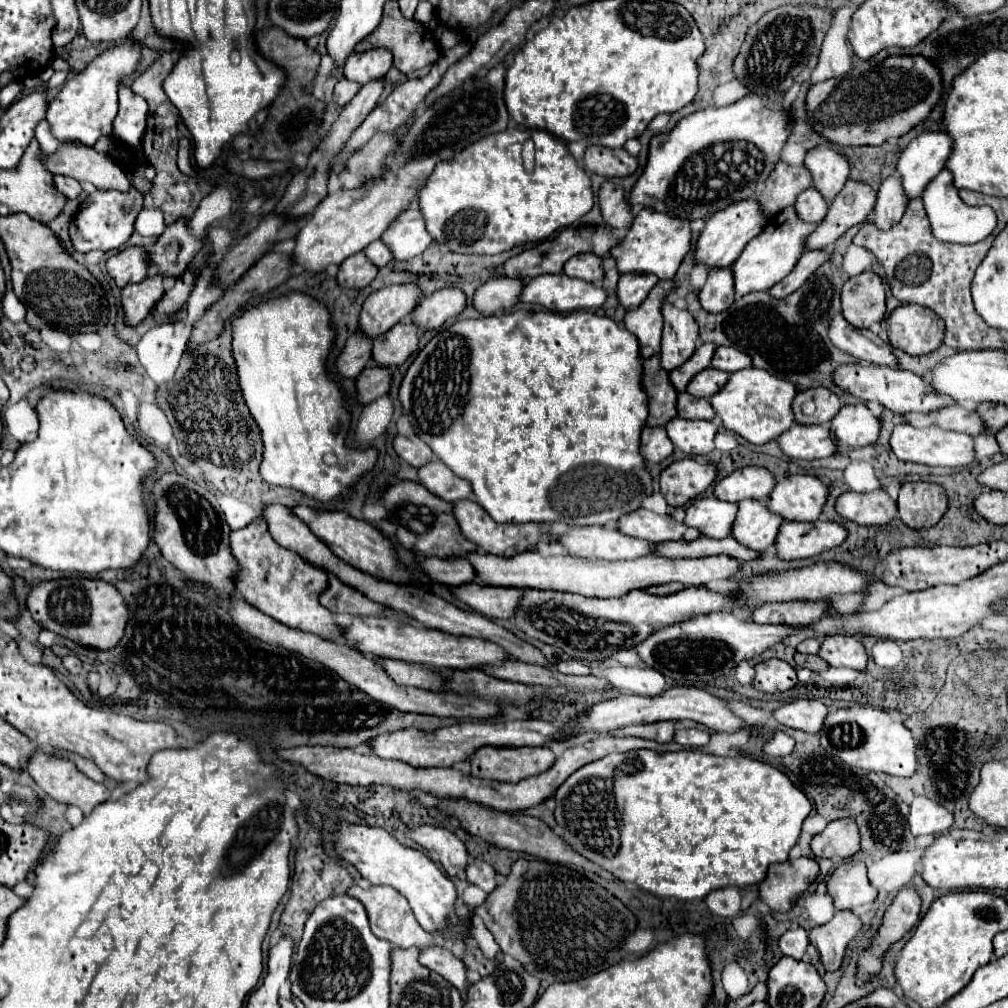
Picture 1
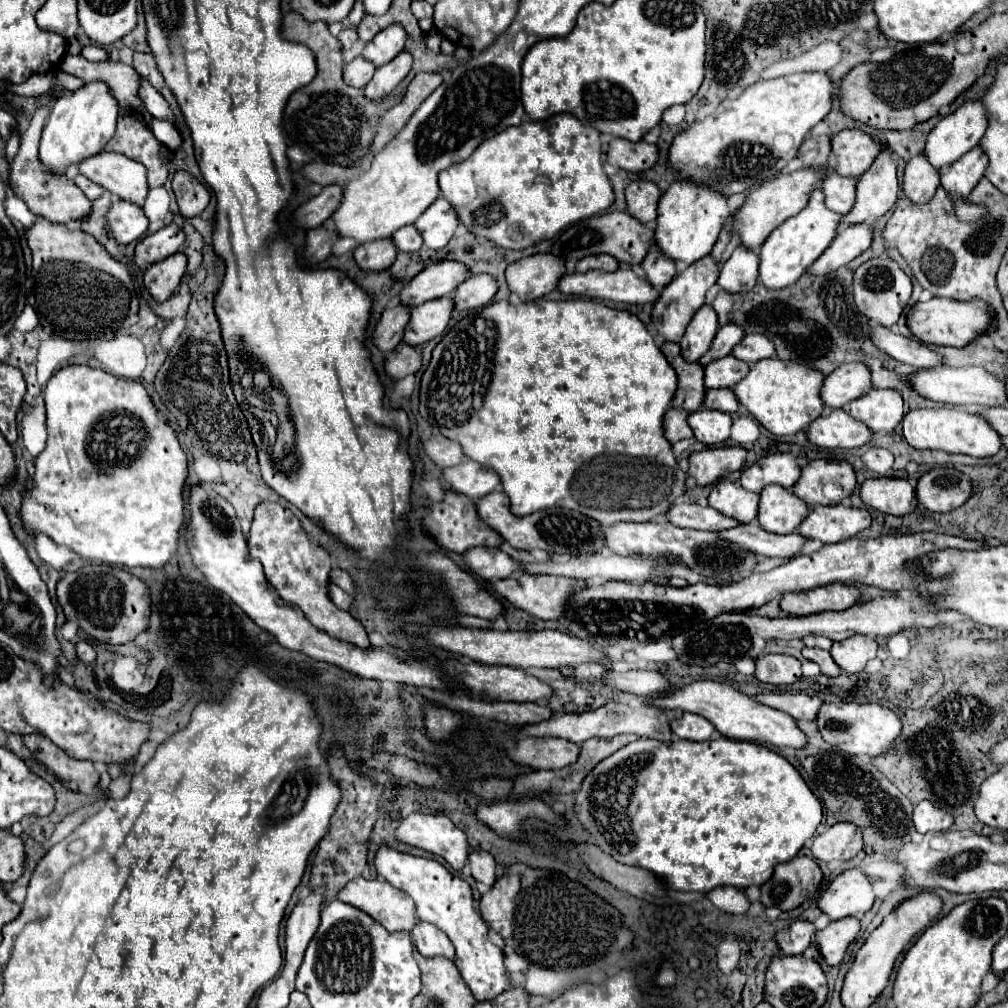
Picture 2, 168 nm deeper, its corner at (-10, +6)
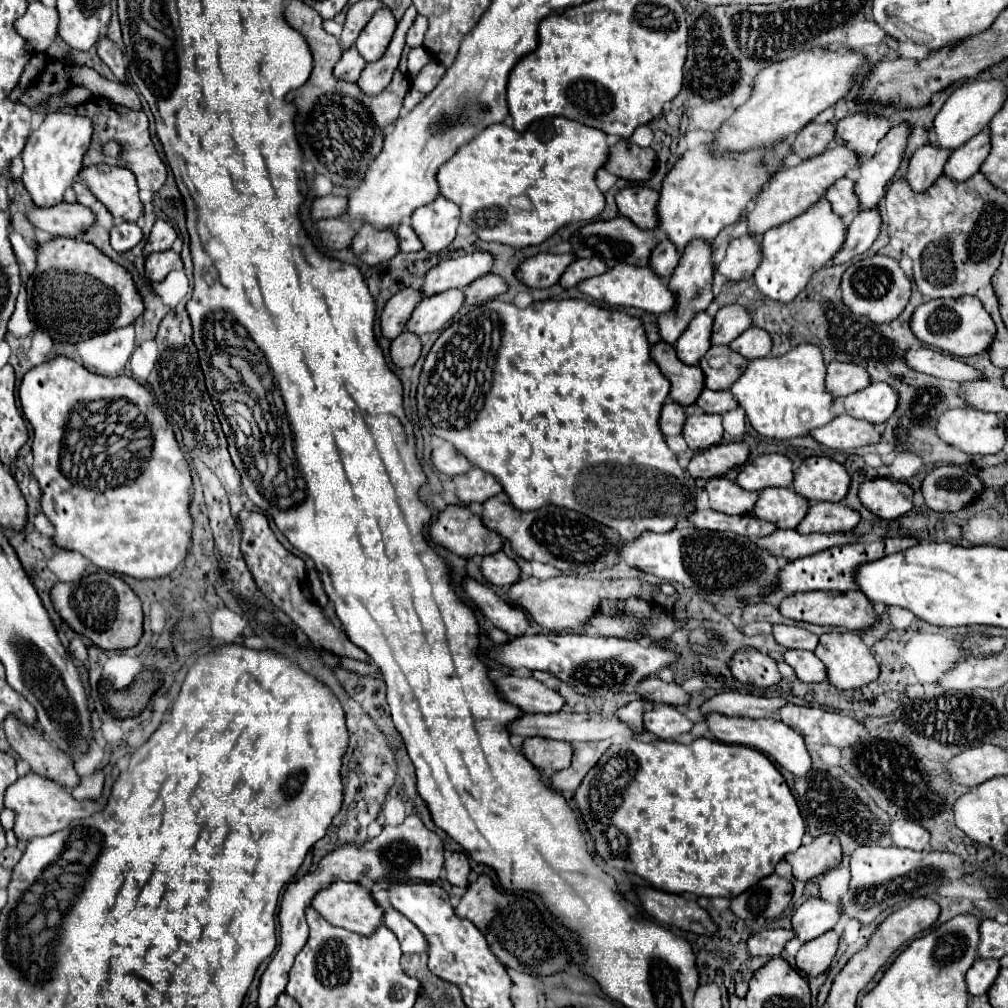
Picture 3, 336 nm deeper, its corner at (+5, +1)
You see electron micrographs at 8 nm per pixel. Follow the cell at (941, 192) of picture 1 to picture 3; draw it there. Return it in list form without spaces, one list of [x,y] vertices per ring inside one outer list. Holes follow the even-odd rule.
[[[986,129],[984,133],[972,137],[972,141],[966,141],[966,145],[962,145],[960,149],[952,151],[952,155],[948,157],[944,165],[944,175],[950,177],[952,181],[962,183],[980,169],[988,153],[990,153],[990,137]]]

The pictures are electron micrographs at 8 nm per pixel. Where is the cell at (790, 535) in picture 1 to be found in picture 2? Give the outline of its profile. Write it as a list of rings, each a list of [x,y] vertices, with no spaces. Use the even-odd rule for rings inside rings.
[[[835,504],[835,506],[813,506],[809,516],[797,528],[805,538],[817,538],[823,544],[841,542],[857,536],[861,530],[869,528],[871,514],[869,510]]]

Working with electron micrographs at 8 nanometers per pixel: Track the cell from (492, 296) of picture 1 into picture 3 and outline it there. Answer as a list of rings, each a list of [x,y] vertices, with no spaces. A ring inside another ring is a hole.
[[[538,253],[536,257],[526,259],[522,265],[518,265],[516,273],[518,279],[530,287],[530,289],[546,289],[558,283],[564,269],[574,261],[570,253],[564,255],[550,255],[550,253]]]

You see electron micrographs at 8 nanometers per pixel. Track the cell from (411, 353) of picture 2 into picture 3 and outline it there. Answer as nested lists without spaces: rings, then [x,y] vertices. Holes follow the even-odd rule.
[[[404,331],[400,337],[396,337],[390,345],[390,359],[396,367],[412,367],[420,357],[422,343],[416,335]]]

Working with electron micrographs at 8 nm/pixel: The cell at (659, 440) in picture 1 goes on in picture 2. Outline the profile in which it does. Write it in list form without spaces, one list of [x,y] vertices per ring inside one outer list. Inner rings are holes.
[[[669,408],[667,414],[665,414],[665,436],[669,442],[677,442],[677,440],[683,440],[683,438],[689,438],[693,432],[687,424],[687,416],[689,412],[683,410],[683,408]]]

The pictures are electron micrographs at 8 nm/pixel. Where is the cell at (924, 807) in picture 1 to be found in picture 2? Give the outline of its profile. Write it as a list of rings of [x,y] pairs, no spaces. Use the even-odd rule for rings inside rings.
[[[923,800],[913,810],[913,824],[919,834],[931,832],[931,830],[949,830],[953,824],[953,816],[933,806],[929,800]]]

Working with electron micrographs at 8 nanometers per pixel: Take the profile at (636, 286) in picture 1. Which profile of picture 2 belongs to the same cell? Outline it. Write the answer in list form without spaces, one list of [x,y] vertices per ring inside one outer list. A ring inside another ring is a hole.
[[[659,248],[651,250],[641,266],[645,270],[645,278],[653,286],[667,286],[677,274],[675,260],[667,260],[667,256],[663,256],[663,252],[659,252]]]

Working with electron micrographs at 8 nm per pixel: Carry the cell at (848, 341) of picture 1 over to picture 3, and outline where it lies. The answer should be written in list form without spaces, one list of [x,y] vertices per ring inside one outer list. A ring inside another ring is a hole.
[[[920,347],[920,349],[908,349],[904,353],[906,365],[918,373],[926,373],[932,377],[940,377],[946,381],[954,381],[954,383],[964,383],[964,381],[974,381],[980,379],[980,373],[958,361],[952,359],[950,355],[944,355],[940,351],[928,349],[928,347]]]

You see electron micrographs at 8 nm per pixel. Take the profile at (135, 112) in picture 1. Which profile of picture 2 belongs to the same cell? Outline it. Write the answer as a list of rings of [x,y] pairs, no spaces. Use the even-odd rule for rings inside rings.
[[[63,56],[59,68],[63,72],[75,74],[79,78],[83,78],[87,84],[89,82],[99,82],[103,80],[109,86],[109,92],[115,96],[115,100],[119,104],[123,104],[123,108],[131,108],[139,120],[143,120],[143,124],[151,124],[151,114],[143,108],[141,100],[137,98],[137,90],[139,90],[139,74],[121,62],[89,62],[83,56]]]

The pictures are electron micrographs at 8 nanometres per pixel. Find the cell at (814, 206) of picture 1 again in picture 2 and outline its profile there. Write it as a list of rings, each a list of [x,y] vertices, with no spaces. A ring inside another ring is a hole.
[[[831,172],[823,180],[825,206],[829,210],[839,212],[841,216],[845,216],[855,204],[855,184],[857,184],[857,178],[839,176],[837,172]]]

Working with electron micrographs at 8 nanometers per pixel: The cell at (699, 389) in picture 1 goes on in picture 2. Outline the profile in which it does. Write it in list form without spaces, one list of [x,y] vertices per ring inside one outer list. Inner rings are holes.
[[[729,354],[705,366],[705,386],[707,388],[733,388],[739,380],[747,376],[747,372],[749,372],[749,364]]]

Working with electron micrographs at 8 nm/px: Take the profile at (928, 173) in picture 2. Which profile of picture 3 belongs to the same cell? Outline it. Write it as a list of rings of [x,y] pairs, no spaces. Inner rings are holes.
[[[934,145],[920,147],[912,155],[908,163],[908,173],[906,173],[906,181],[912,187],[912,191],[922,193],[924,189],[928,189],[942,175],[948,155],[950,155],[948,151],[936,149]]]

